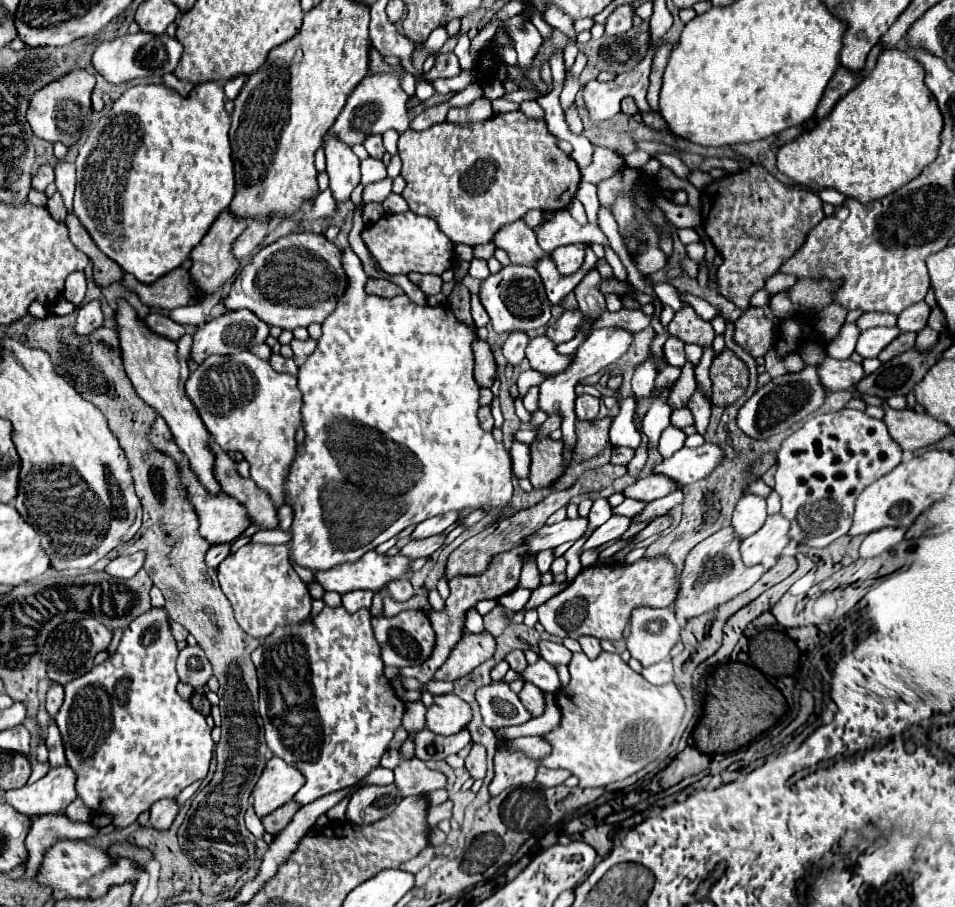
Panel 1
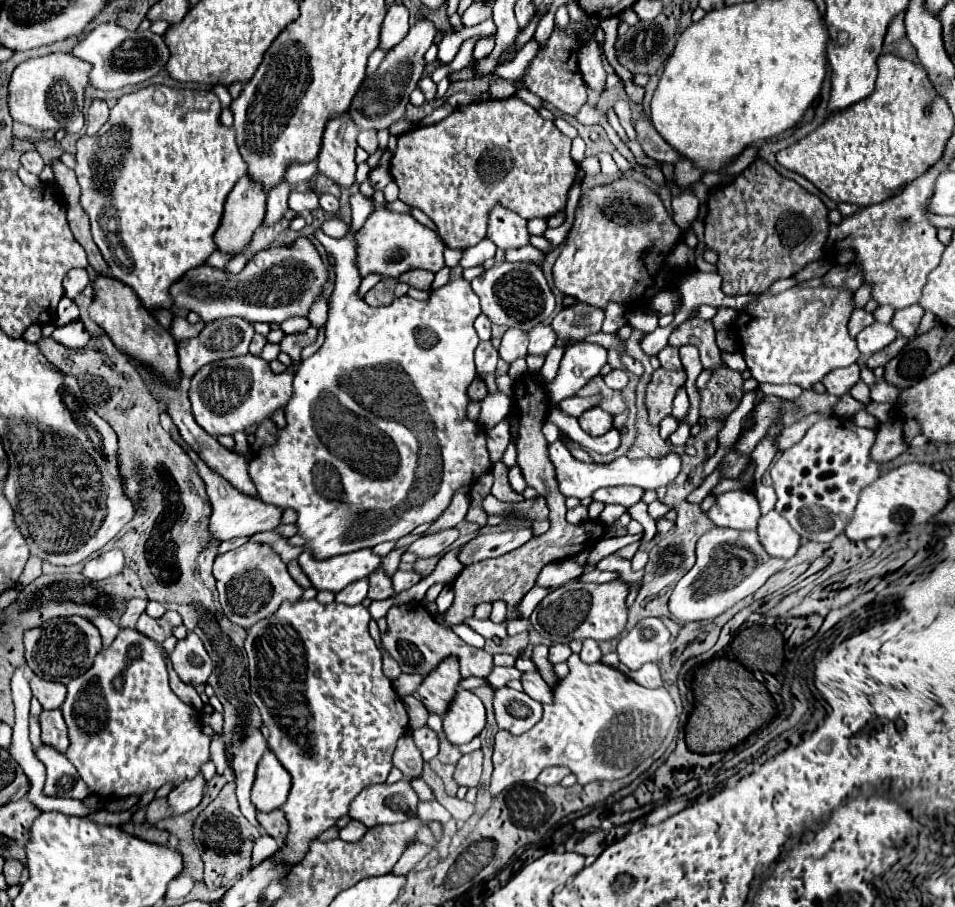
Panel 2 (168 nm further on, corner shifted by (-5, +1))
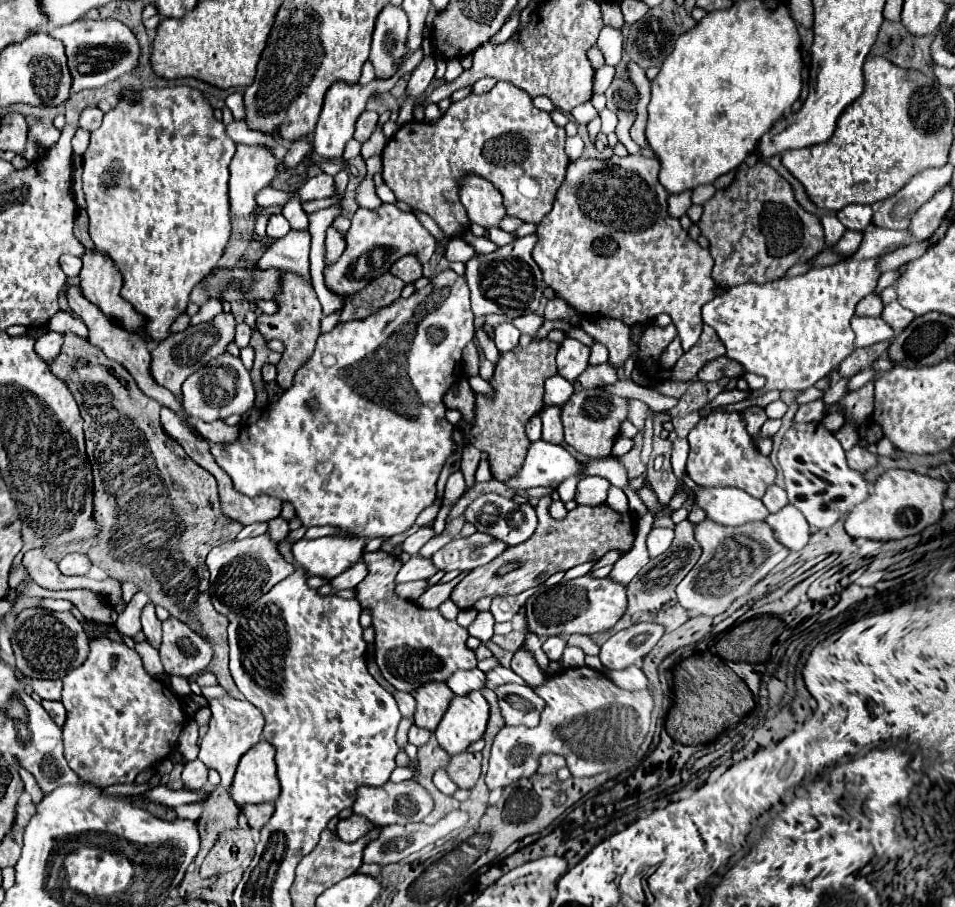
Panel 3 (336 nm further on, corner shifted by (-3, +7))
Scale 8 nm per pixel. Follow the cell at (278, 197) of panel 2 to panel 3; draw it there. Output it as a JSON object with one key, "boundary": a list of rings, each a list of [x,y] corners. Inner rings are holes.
{"boundary":[[[297,141],[297,145],[291,145],[291,147],[289,147],[289,151],[287,151],[287,155],[285,155],[283,167],[285,167],[287,171],[295,169],[295,167],[303,161],[303,157],[305,157],[305,153],[307,153],[309,149],[311,149],[309,141]]]}

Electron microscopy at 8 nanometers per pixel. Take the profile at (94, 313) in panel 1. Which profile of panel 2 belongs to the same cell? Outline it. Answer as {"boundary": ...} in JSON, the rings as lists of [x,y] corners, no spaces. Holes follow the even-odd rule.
{"boundary":[[[81,321],[69,323],[65,327],[57,327],[51,335],[51,339],[55,339],[59,345],[69,347],[69,349],[79,349],[85,347],[89,343],[89,333],[85,333],[85,327]]]}

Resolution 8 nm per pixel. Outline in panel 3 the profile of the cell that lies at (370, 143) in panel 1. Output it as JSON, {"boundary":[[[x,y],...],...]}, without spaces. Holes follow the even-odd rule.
{"boundary":[[[363,111],[357,125],[355,125],[355,139],[359,143],[365,143],[373,135],[375,127],[377,127],[377,113],[375,111]]]}

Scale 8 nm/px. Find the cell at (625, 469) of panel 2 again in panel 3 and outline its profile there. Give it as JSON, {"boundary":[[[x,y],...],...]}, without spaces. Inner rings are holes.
{"boundary":[[[535,441],[529,447],[525,465],[517,473],[517,477],[507,481],[507,487],[513,491],[525,491],[529,487],[549,487],[557,489],[557,485],[567,477],[585,477],[585,465],[577,461],[569,451],[561,445]]]}

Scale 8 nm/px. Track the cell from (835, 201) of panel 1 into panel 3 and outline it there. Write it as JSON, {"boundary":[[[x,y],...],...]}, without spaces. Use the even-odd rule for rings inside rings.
{"boundary":[[[847,205],[841,211],[837,211],[837,217],[847,229],[863,231],[871,223],[873,209],[869,205]]]}

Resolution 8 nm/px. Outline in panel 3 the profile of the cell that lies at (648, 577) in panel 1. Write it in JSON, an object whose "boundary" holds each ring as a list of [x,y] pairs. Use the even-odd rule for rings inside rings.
{"boundary":[[[589,575],[571,581],[561,581],[555,587],[543,587],[525,603],[527,625],[539,637],[551,635],[593,635],[599,631],[609,631],[625,613],[627,597],[625,585],[611,579],[593,579]]]}

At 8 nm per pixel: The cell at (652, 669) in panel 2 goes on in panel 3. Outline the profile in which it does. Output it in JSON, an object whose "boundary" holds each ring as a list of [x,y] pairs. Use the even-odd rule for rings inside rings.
{"boundary":[[[631,665],[627,669],[621,669],[621,671],[613,671],[613,669],[605,671],[605,675],[611,677],[617,685],[621,685],[623,689],[629,689],[629,691],[637,691],[637,689],[647,689],[649,687],[649,681],[647,681],[645,673],[639,667],[635,667],[635,665]]]}

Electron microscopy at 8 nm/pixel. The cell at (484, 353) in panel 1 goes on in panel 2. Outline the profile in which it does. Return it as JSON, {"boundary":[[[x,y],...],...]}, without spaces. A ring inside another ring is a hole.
{"boundary":[[[475,379],[475,381],[469,385],[469,389],[467,389],[469,401],[481,401],[485,395],[487,395],[487,387],[485,387],[485,383],[483,383],[481,379]]]}

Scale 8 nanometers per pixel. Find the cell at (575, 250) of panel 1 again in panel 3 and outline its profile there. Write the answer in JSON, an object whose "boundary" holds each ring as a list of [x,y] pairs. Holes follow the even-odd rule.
{"boundary":[[[613,155],[607,161],[597,161],[597,159],[577,159],[571,161],[567,167],[567,175],[563,185],[557,191],[557,199],[553,203],[553,211],[549,215],[543,217],[543,221],[539,223],[537,235],[541,235],[541,243],[537,245],[537,249],[533,249],[533,259],[537,261],[537,265],[543,271],[543,281],[555,289],[557,297],[565,299],[569,305],[573,305],[577,311],[585,313],[585,315],[603,315],[603,317],[613,317],[613,319],[621,319],[627,325],[637,325],[637,323],[651,323],[659,313],[669,313],[673,323],[677,325],[679,338],[683,351],[689,351],[703,329],[703,321],[701,321],[701,307],[713,299],[713,289],[717,287],[715,281],[711,281],[711,269],[713,269],[713,259],[709,255],[707,249],[701,249],[697,241],[691,241],[687,231],[681,227],[679,219],[669,217],[667,213],[667,199],[669,193],[667,189],[661,187],[659,183],[659,159],[647,159],[643,155],[627,155],[627,157],[617,157]]]}

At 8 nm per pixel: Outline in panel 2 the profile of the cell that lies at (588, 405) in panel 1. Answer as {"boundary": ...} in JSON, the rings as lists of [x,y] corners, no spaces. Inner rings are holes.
{"boundary":[[[593,407],[579,417],[579,425],[585,433],[599,437],[599,435],[605,435],[609,429],[613,429],[613,417],[601,407]]]}

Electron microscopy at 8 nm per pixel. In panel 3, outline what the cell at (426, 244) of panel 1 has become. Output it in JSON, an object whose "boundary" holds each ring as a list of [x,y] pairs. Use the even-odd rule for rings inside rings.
{"boundary":[[[383,203],[379,209],[373,211],[357,209],[345,239],[347,239],[347,249],[339,257],[337,265],[325,267],[325,283],[337,295],[357,293],[369,281],[387,273],[391,265],[405,255],[415,255],[425,265],[437,249],[433,235],[419,223],[419,219],[413,213],[401,211],[397,205],[389,205],[389,203]]]}

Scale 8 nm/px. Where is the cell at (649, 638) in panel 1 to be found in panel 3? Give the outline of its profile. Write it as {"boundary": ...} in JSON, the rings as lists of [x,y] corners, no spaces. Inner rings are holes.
{"boundary":[[[655,621],[635,623],[629,629],[617,631],[607,643],[601,645],[601,663],[609,669],[625,669],[639,663],[665,633],[665,627]]]}

